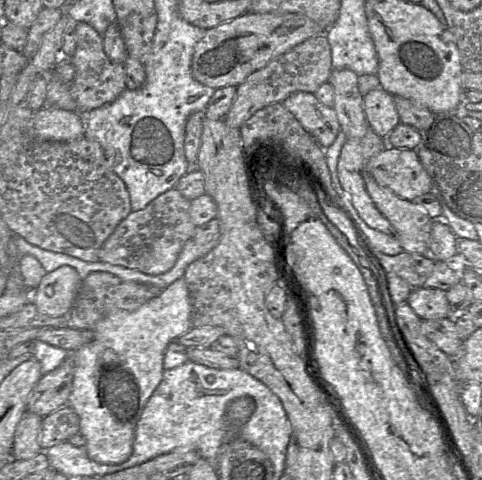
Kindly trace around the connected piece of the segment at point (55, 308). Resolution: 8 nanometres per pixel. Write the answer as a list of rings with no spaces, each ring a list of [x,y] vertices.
[[[61,266],[48,272],[33,291],[32,302],[37,308],[52,316],[69,315],[81,285],[78,272],[71,266]]]

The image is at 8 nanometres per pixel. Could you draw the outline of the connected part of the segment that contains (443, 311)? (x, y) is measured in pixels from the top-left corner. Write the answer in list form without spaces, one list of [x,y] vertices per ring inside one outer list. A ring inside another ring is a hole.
[[[427,287],[414,288],[407,302],[423,320],[454,318],[444,290]]]

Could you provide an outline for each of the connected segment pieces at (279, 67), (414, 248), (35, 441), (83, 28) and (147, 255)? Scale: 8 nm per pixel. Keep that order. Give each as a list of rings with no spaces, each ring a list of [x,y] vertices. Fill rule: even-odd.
[[[326,34],[315,35],[254,71],[239,84],[233,104],[223,120],[229,127],[239,129],[258,110],[283,102],[294,92],[316,92],[329,79],[332,70],[331,48]]]
[[[369,129],[360,139],[347,139],[338,161],[338,177],[343,189],[351,196],[353,206],[368,226],[393,236],[407,252],[429,255],[432,221],[426,211],[413,201],[397,196],[381,186],[368,171],[369,160],[386,148],[387,142]]]
[[[24,413],[14,434],[12,459],[30,459],[42,450],[39,444],[42,420],[43,417],[35,413]]]
[[[78,22],[75,27],[76,49],[70,58],[75,76],[69,83],[69,92],[77,104],[78,113],[91,111],[113,102],[126,89],[123,63],[110,60],[103,49],[102,36],[89,24]]]
[[[174,187],[160,194],[145,208],[131,211],[103,243],[99,251],[100,261],[149,275],[167,272],[175,264],[184,244],[194,236],[196,226],[189,208],[190,200]]]

